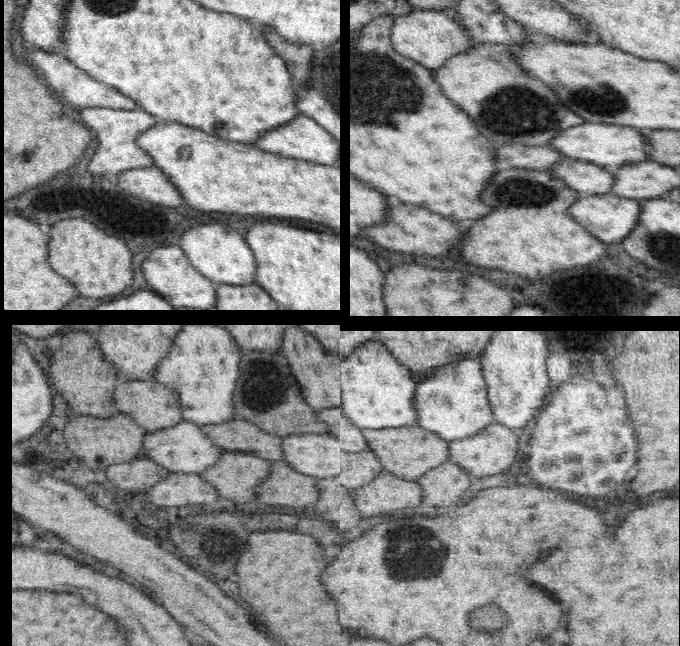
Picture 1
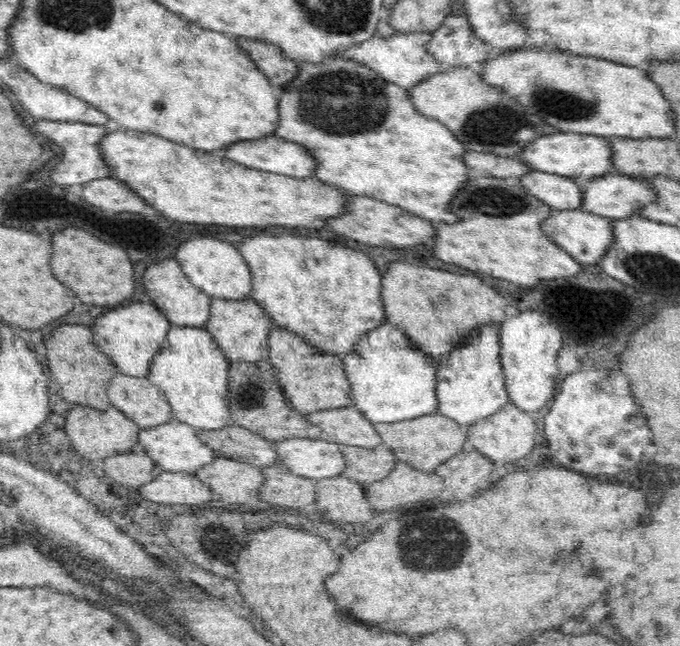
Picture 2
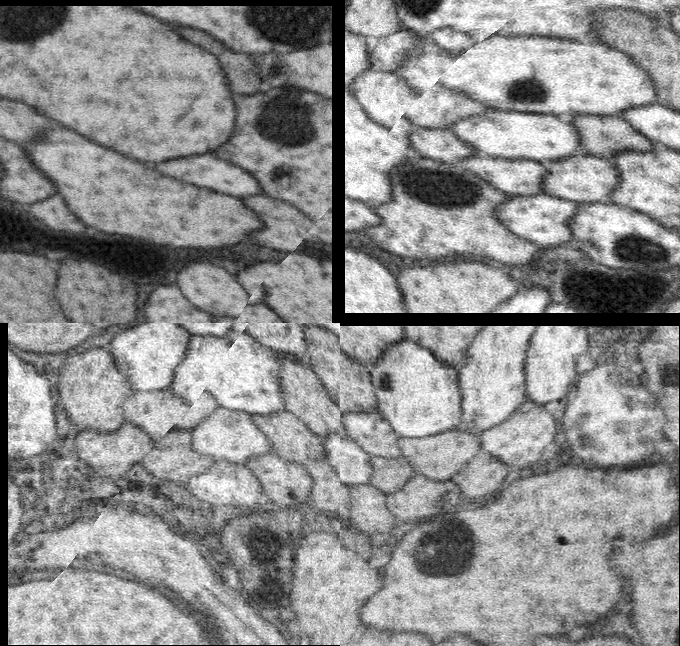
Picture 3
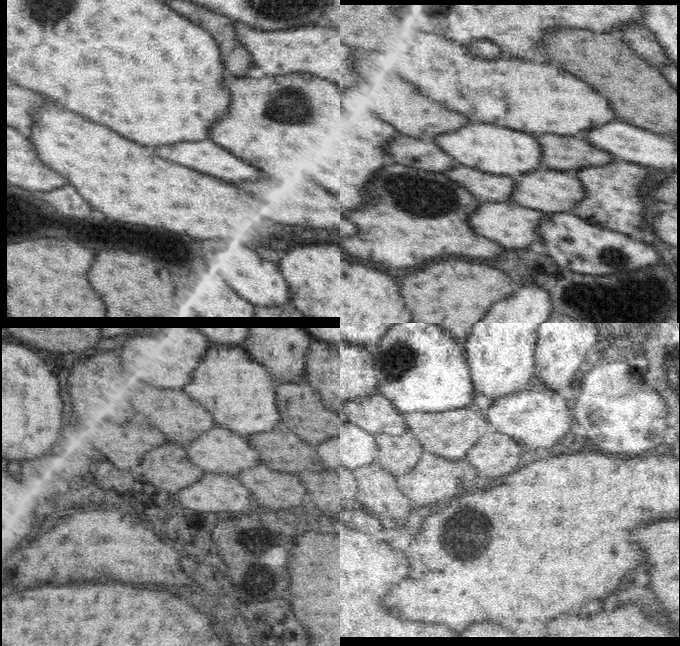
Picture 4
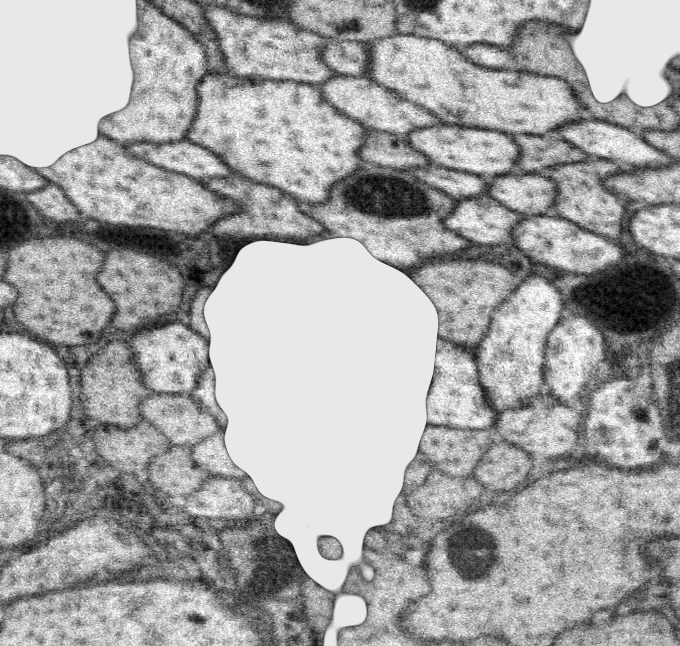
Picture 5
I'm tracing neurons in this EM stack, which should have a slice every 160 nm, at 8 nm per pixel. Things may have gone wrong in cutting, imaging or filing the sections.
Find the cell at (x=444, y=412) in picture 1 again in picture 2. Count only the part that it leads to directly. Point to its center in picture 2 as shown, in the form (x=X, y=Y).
(x=470, y=397)

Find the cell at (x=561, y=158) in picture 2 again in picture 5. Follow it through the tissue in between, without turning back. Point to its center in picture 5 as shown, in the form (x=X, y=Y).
(x=479, y=151)

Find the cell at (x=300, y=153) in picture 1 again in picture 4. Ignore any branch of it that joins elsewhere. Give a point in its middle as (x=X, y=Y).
(x=205, y=156)

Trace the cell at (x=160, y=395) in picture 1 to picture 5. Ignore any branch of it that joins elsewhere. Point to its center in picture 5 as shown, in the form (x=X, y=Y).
(x=181, y=419)

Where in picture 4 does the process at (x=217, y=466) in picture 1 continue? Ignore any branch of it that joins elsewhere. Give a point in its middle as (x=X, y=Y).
(x=273, y=489)

